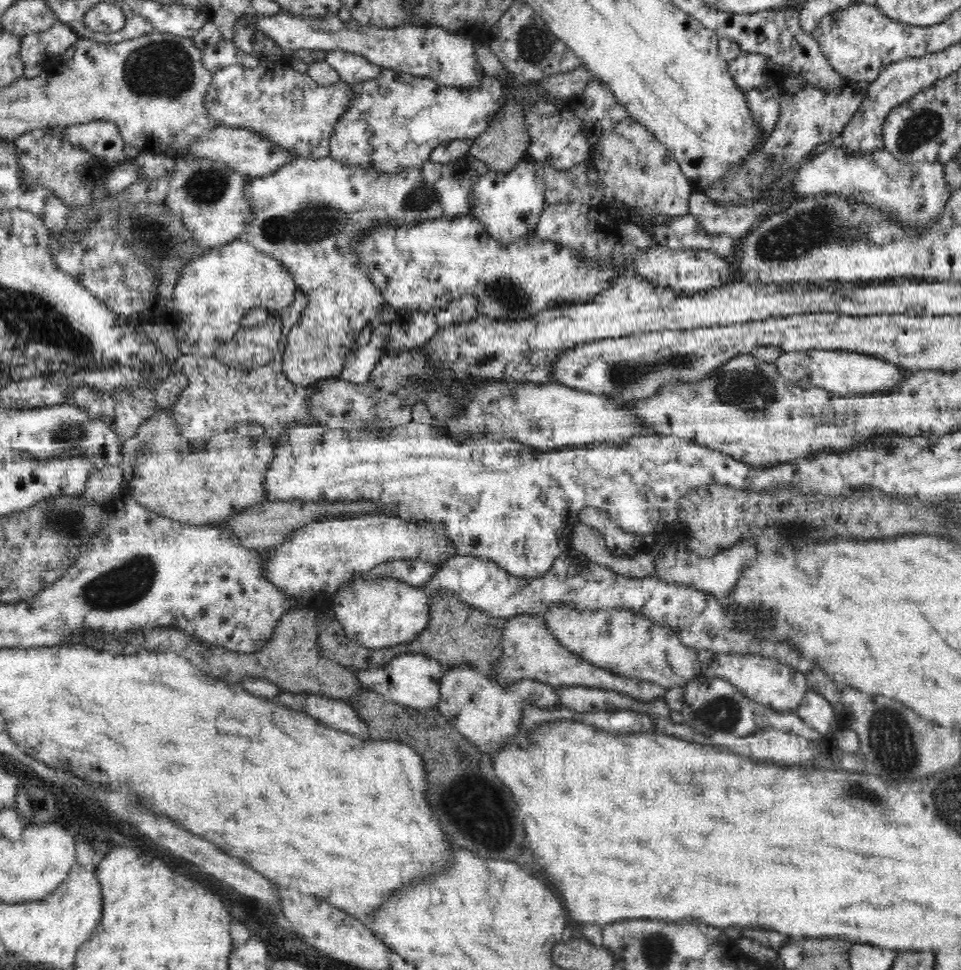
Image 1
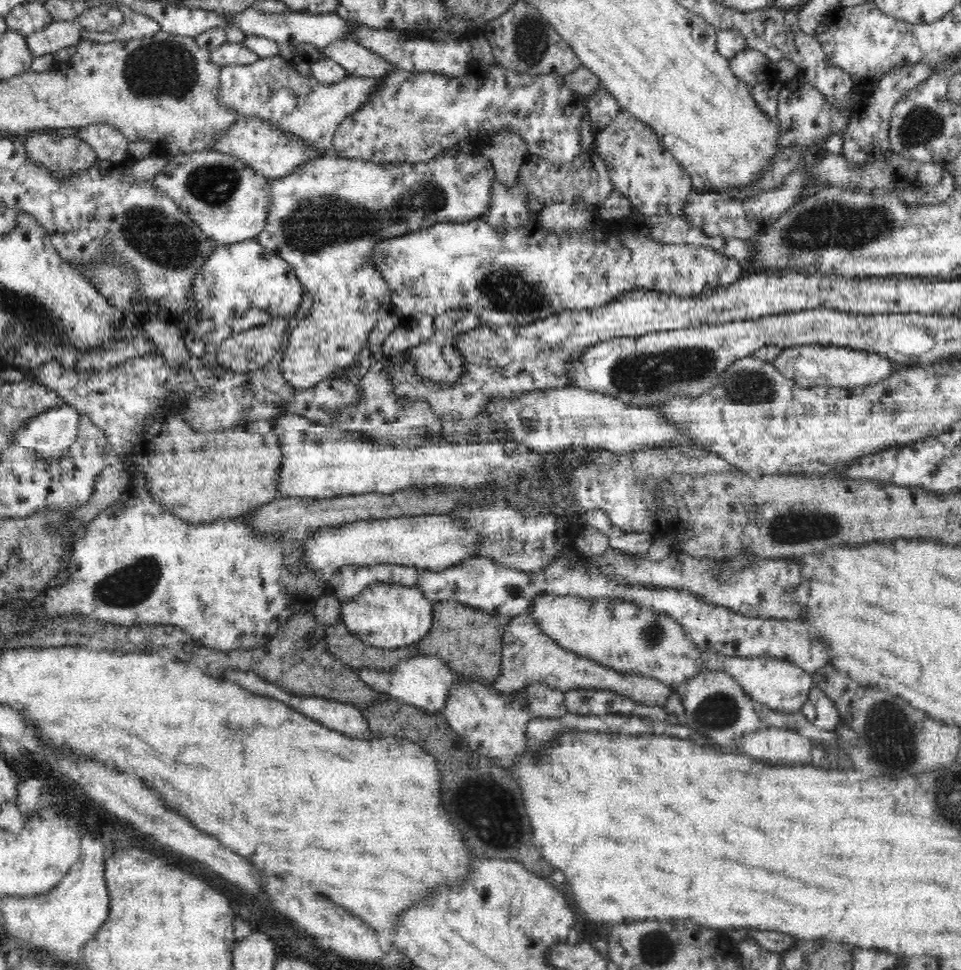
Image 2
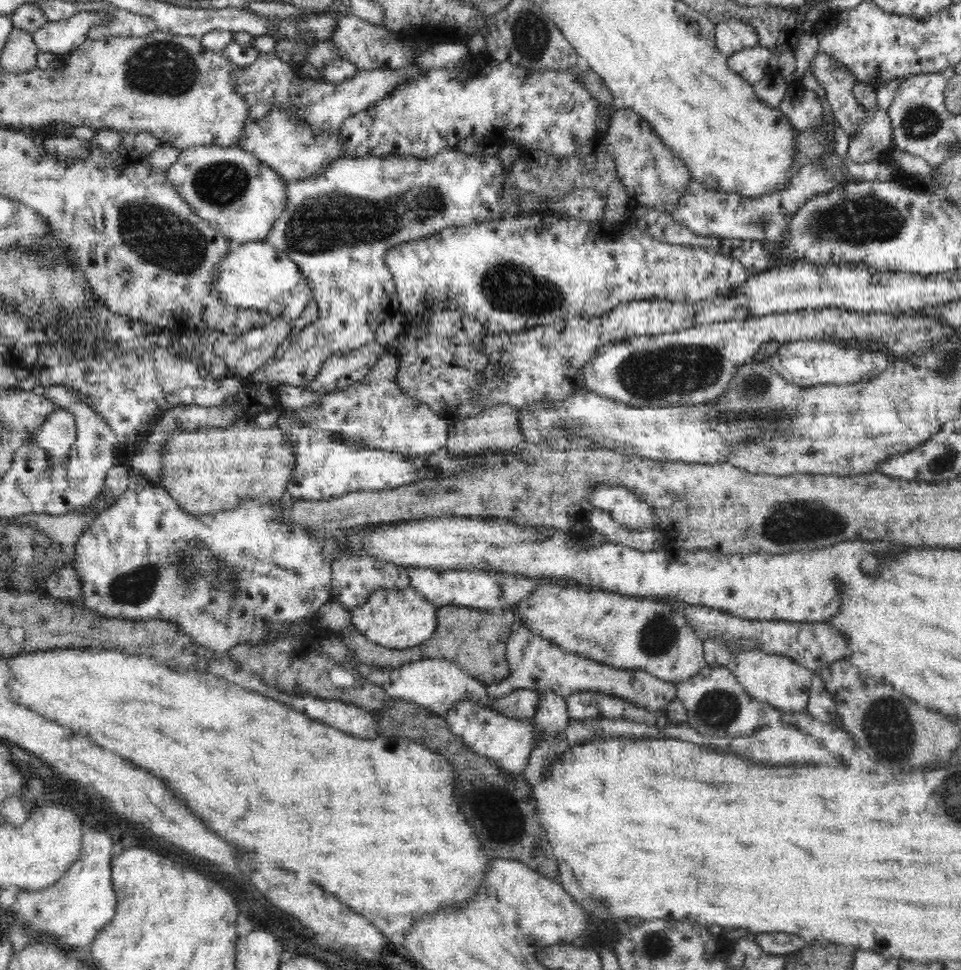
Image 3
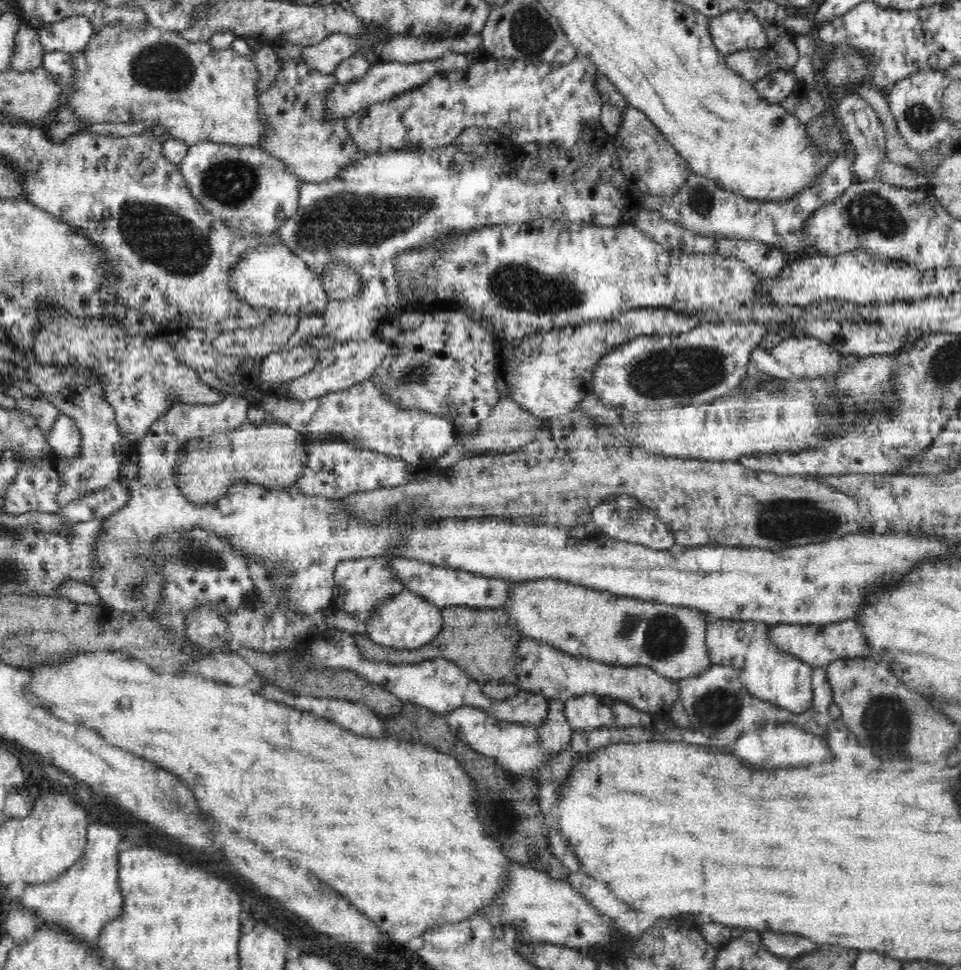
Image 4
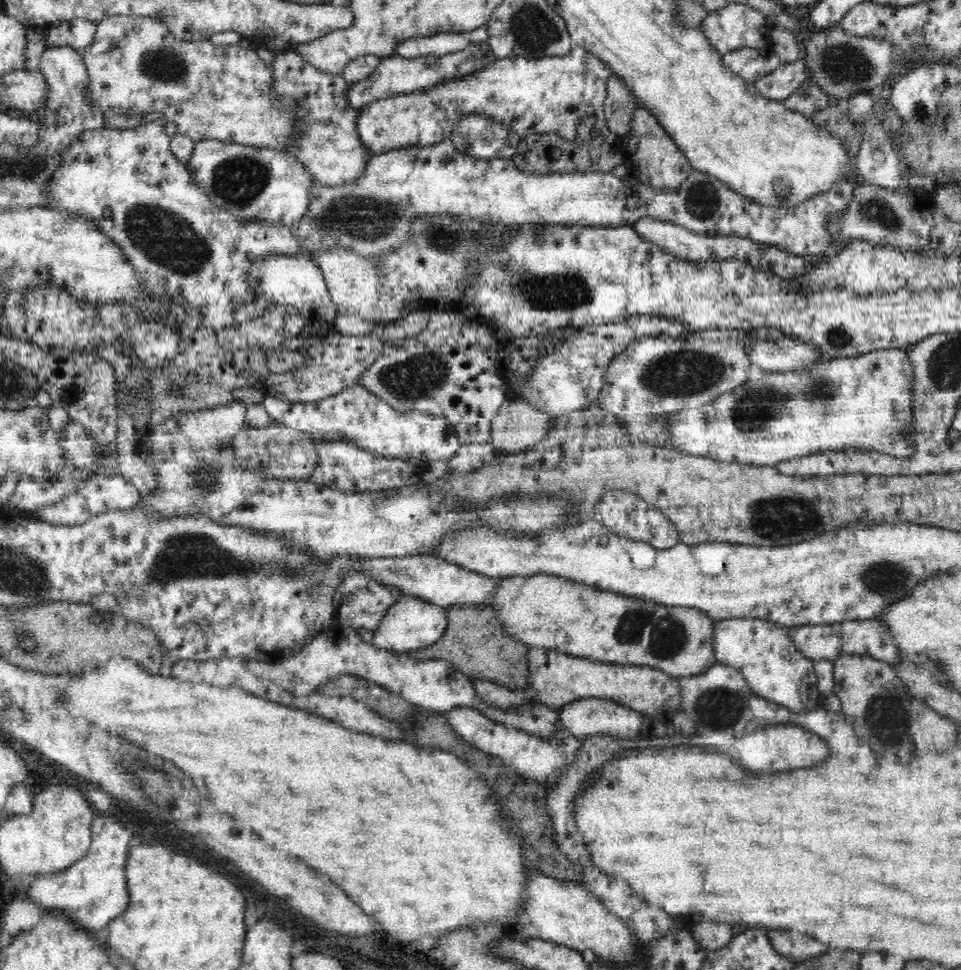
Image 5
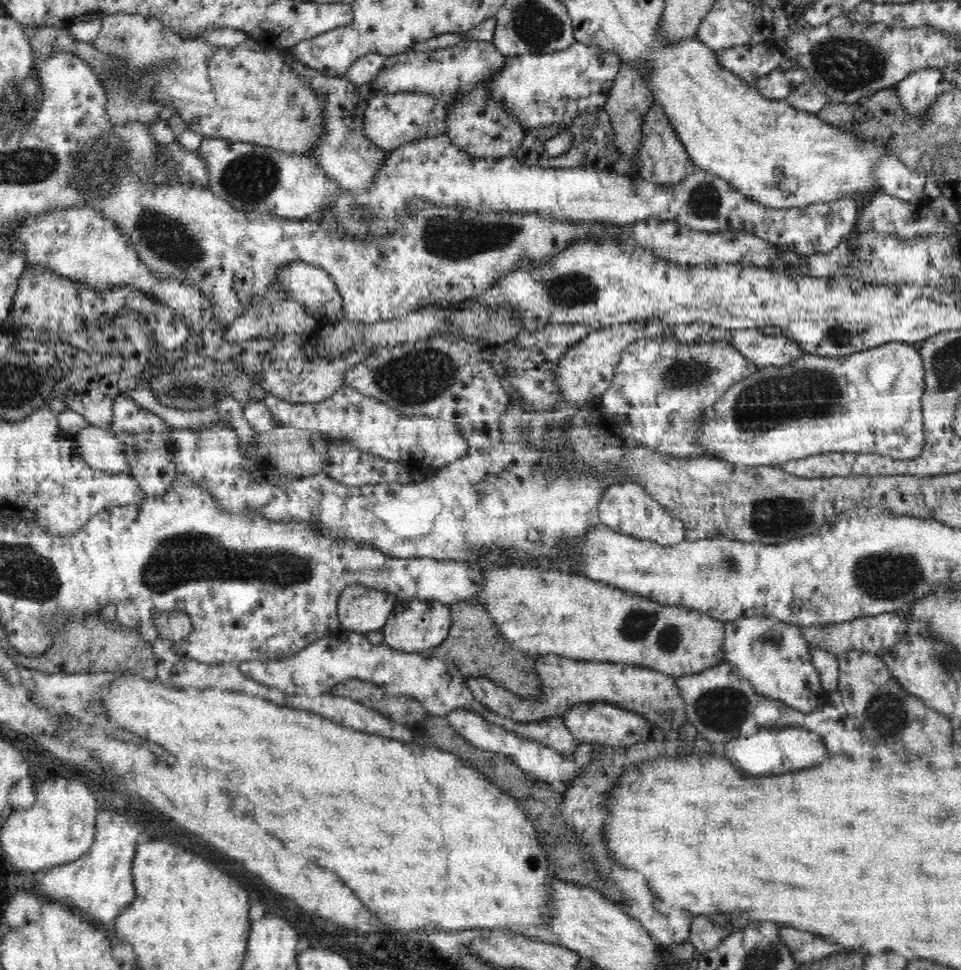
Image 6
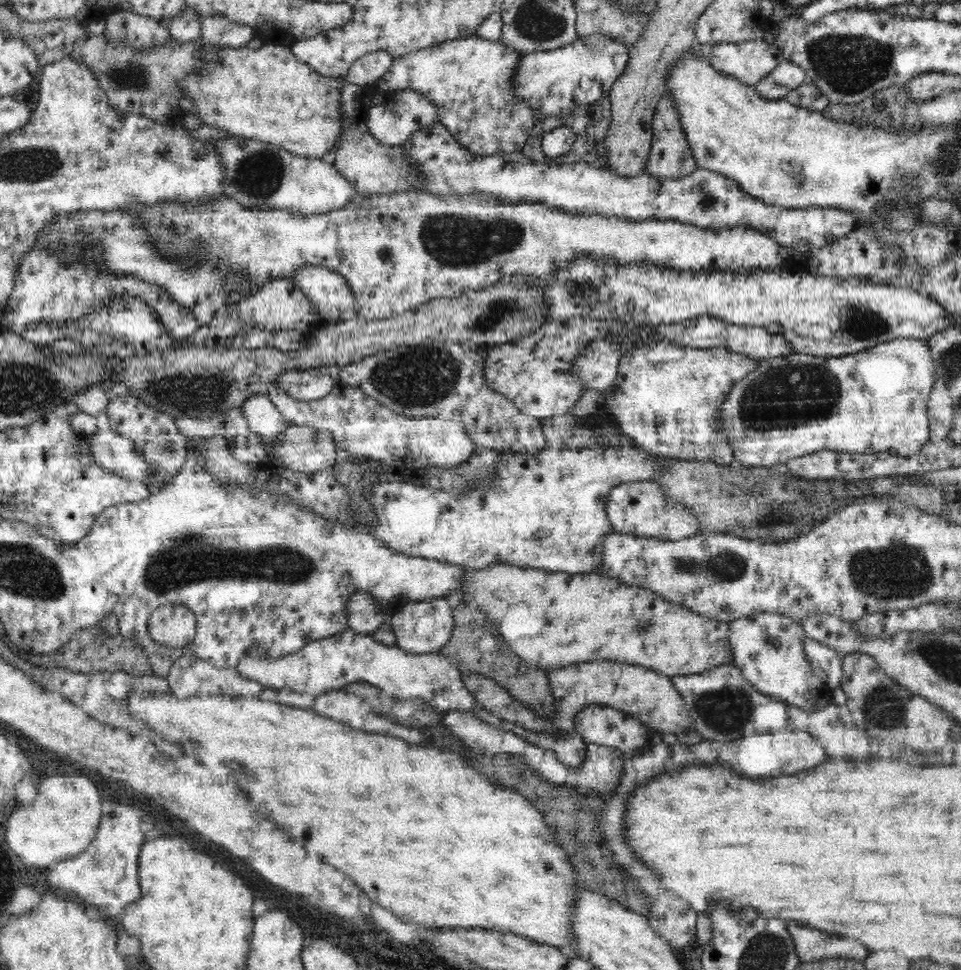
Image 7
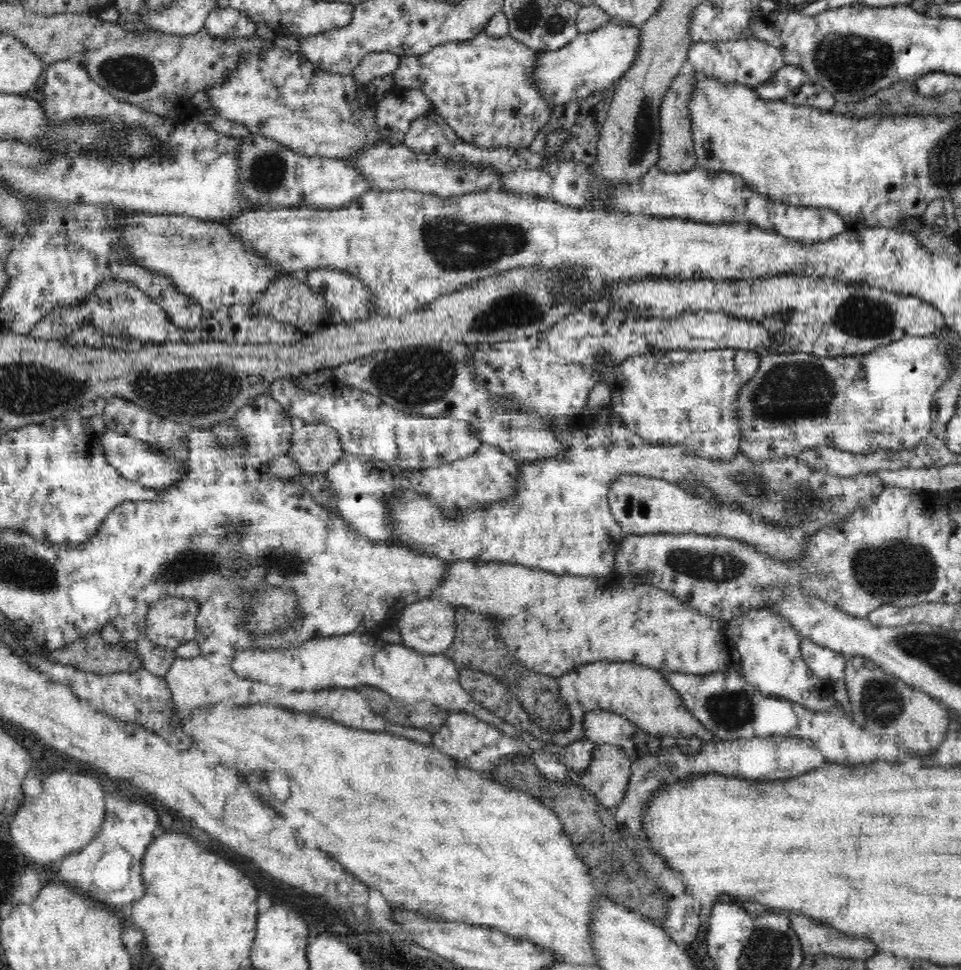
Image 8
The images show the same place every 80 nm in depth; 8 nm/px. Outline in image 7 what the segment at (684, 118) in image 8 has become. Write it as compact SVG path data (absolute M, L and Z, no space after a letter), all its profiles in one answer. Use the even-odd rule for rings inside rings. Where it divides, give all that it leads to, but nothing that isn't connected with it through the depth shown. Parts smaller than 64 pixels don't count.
M664 94L659 100L653 116L653 137L646 161L645 172L650 176L658 178L682 178L693 173L699 166L696 164L693 152L689 147L686 135L684 134L679 112L675 109L673 98Z

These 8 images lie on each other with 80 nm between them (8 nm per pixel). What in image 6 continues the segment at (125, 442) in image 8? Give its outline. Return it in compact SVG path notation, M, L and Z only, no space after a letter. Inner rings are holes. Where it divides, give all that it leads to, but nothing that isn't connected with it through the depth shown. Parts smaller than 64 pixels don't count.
M90 425L82 428L73 435L77 451L90 468L95 468L108 473L129 474L129 464L125 454L123 442L118 440L111 429L103 429Z

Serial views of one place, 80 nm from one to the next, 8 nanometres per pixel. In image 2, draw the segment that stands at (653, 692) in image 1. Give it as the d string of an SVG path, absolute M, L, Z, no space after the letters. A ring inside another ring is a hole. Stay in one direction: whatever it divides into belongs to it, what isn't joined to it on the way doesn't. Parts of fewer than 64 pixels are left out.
M528 613L511 617L510 622L506 625L501 643L503 646L501 673L494 680L492 687L498 692L509 695L526 685L540 683L558 689L563 693L581 688L611 690L631 698L635 703L641 705L664 707L670 693L674 690L674 687L670 687L654 678L632 672L618 674L618 671L602 666L592 659L564 650L538 628L538 625L534 622L534 617Z

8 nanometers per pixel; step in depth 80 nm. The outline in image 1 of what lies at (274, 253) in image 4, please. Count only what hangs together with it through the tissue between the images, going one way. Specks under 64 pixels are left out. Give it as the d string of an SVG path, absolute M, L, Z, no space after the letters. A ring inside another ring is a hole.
M236 240L203 251L184 267L171 302L158 312L158 322L174 332L183 355L214 355L236 334L247 311L263 307L277 316L292 304L297 290L292 275L280 261L244 240Z

